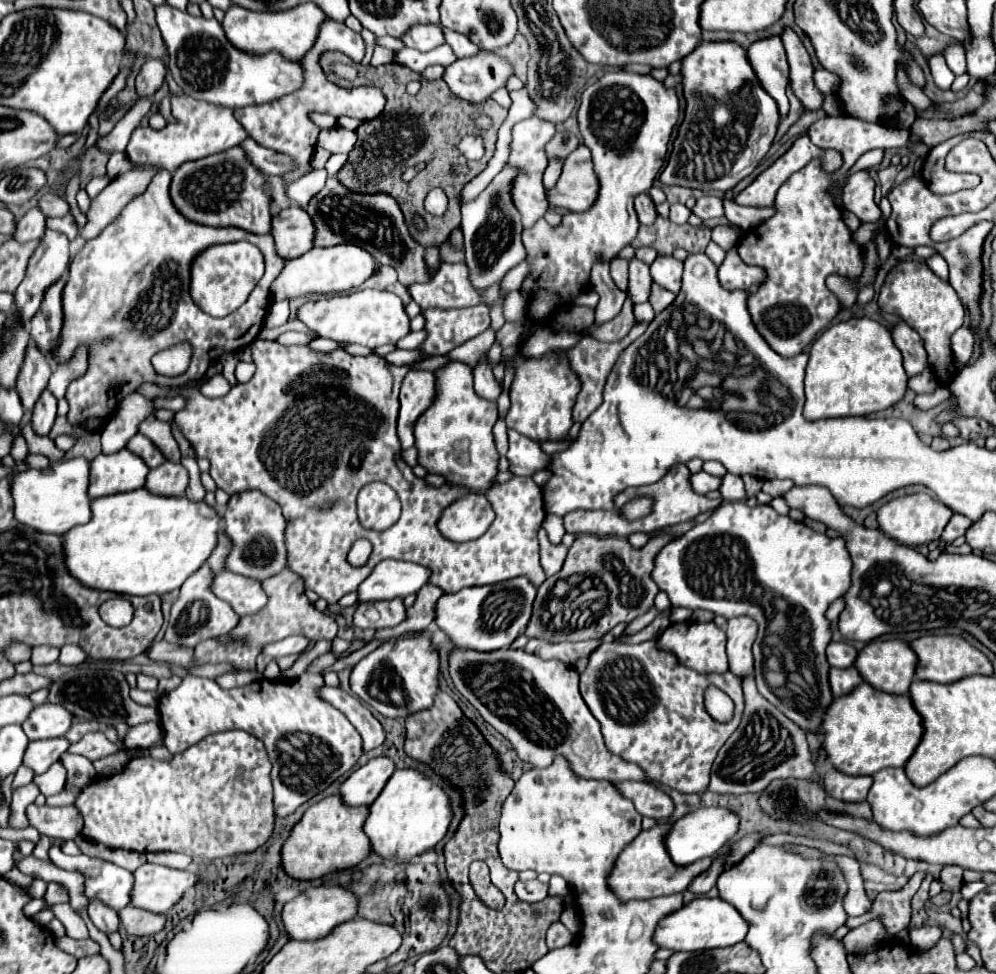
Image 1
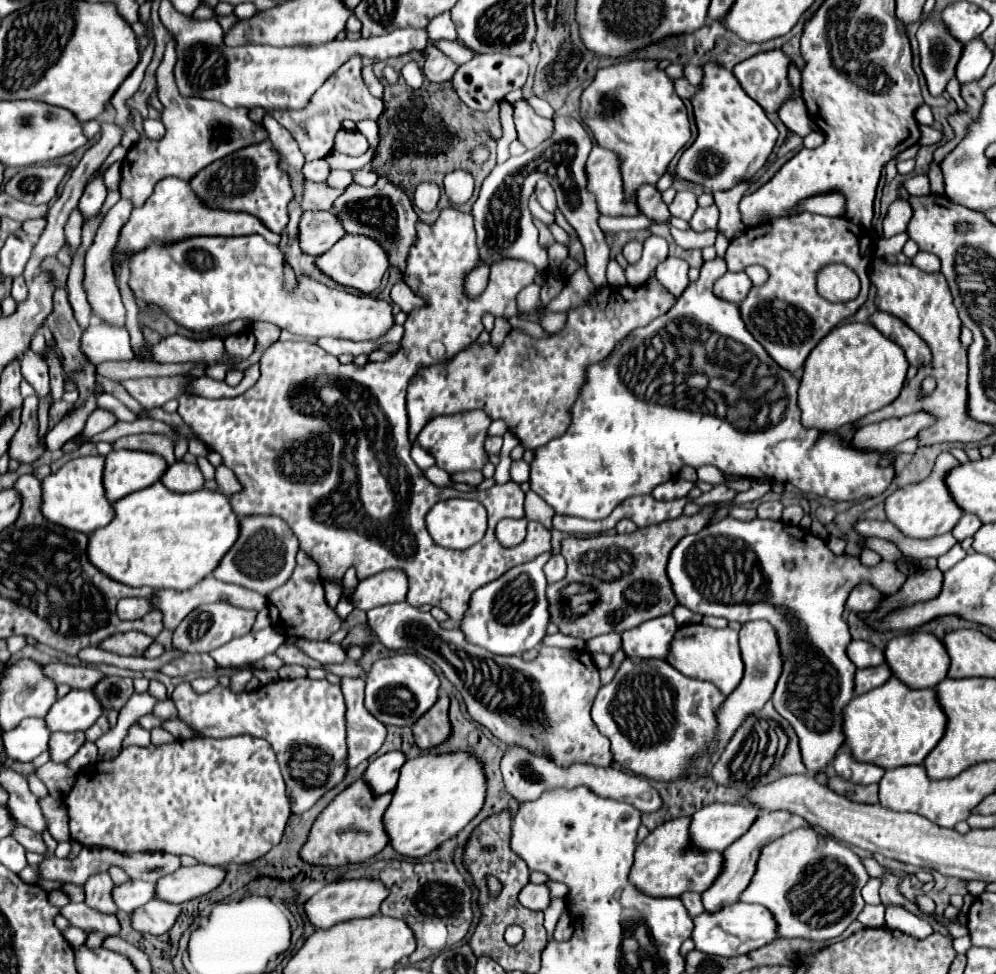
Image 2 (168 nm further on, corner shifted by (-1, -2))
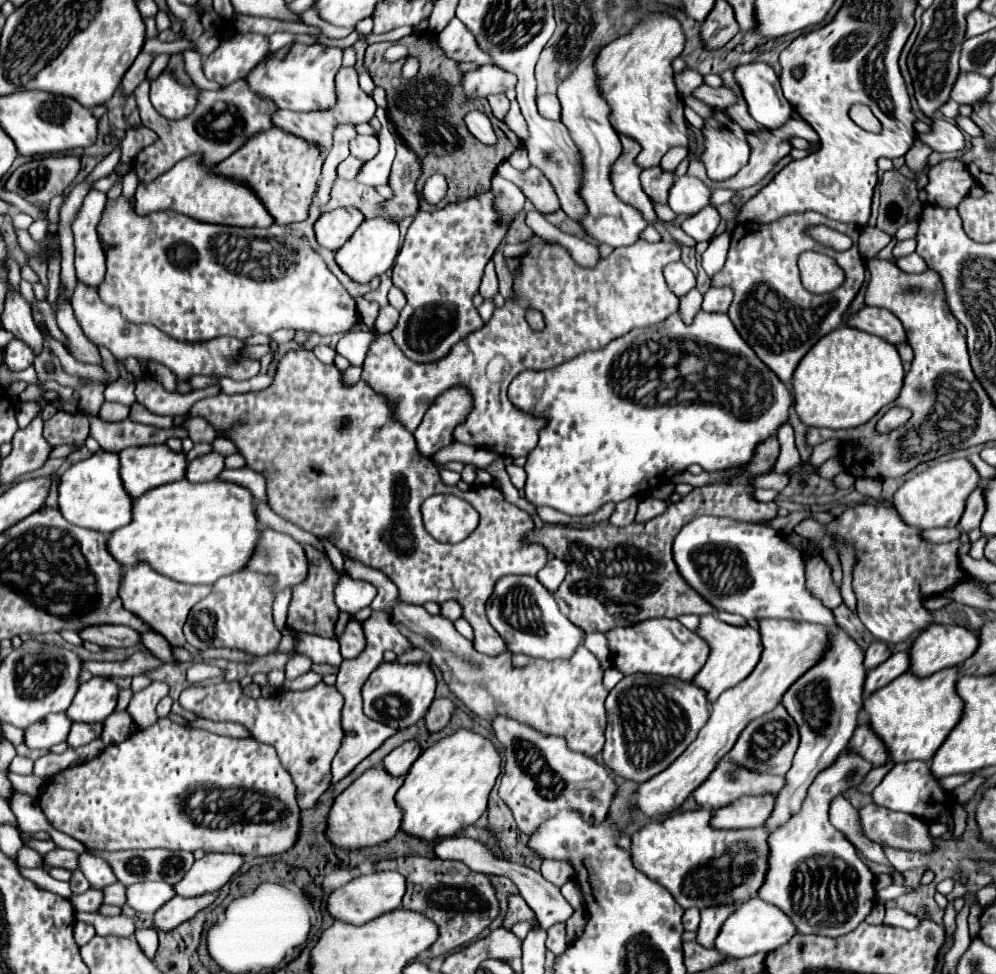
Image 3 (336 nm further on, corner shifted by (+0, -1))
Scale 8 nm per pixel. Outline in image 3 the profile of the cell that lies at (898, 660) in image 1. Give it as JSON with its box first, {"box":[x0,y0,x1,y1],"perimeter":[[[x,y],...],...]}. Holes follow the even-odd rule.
{"box":[909,626,975,678],"perimeter":[[[927,626],[909,648],[909,672],[927,678],[943,668],[959,666],[975,652],[975,632],[961,626]]]}

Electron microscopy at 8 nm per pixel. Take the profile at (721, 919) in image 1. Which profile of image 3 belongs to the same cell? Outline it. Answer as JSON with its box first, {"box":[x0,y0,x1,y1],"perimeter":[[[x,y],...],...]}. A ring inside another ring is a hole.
{"box":[715,896,795,958],"perimeter":[[[753,896],[745,900],[721,926],[717,938],[715,938],[715,950],[719,950],[723,956],[731,958],[745,958],[757,952],[773,952],[775,948],[789,942],[789,938],[795,934],[793,922],[773,904],[763,902],[761,898]]]}

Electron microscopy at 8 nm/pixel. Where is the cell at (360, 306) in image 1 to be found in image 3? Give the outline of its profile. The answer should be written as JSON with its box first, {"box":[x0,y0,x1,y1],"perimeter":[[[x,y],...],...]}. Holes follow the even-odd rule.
{"box":[97,198,363,342],"perimeter":[[[123,198],[115,200],[115,202],[107,202],[103,218],[97,226],[99,236],[103,238],[105,244],[113,244],[113,250],[107,250],[107,274],[105,280],[99,284],[99,294],[103,300],[107,300],[109,304],[119,306],[119,310],[123,312],[123,316],[135,324],[153,324],[159,330],[163,330],[165,334],[169,334],[175,340],[185,340],[185,342],[199,342],[199,340],[213,340],[217,336],[235,336],[239,340],[253,336],[253,334],[271,334],[279,328],[289,328],[289,330],[303,330],[307,334],[321,334],[321,336],[331,336],[331,334],[343,334],[349,332],[351,328],[355,328],[357,324],[363,322],[363,316],[359,314],[357,308],[357,300],[343,288],[343,284],[331,274],[331,270],[325,266],[325,262],[321,260],[321,256],[317,252],[311,250],[309,242],[305,240],[301,230],[293,230],[291,226],[279,226],[273,224],[267,230],[257,230],[257,228],[233,228],[233,226],[219,226],[219,224],[205,224],[205,222],[197,222],[193,218],[187,218],[183,214],[165,210],[165,212],[155,212],[149,214],[145,218],[137,216],[131,208],[131,204]],[[247,256],[255,256],[251,258],[253,264],[253,276],[247,276]]]}

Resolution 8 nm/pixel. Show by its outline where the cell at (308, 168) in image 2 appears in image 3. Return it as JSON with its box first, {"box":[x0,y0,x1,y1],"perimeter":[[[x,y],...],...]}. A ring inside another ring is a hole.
{"box":[337,156,363,180],"perimeter":[[[349,156],[349,158],[345,158],[345,160],[337,166],[337,176],[339,176],[339,178],[345,178],[345,180],[353,180],[361,164],[363,164],[363,162],[359,162],[359,158],[351,158],[351,156]]]}

